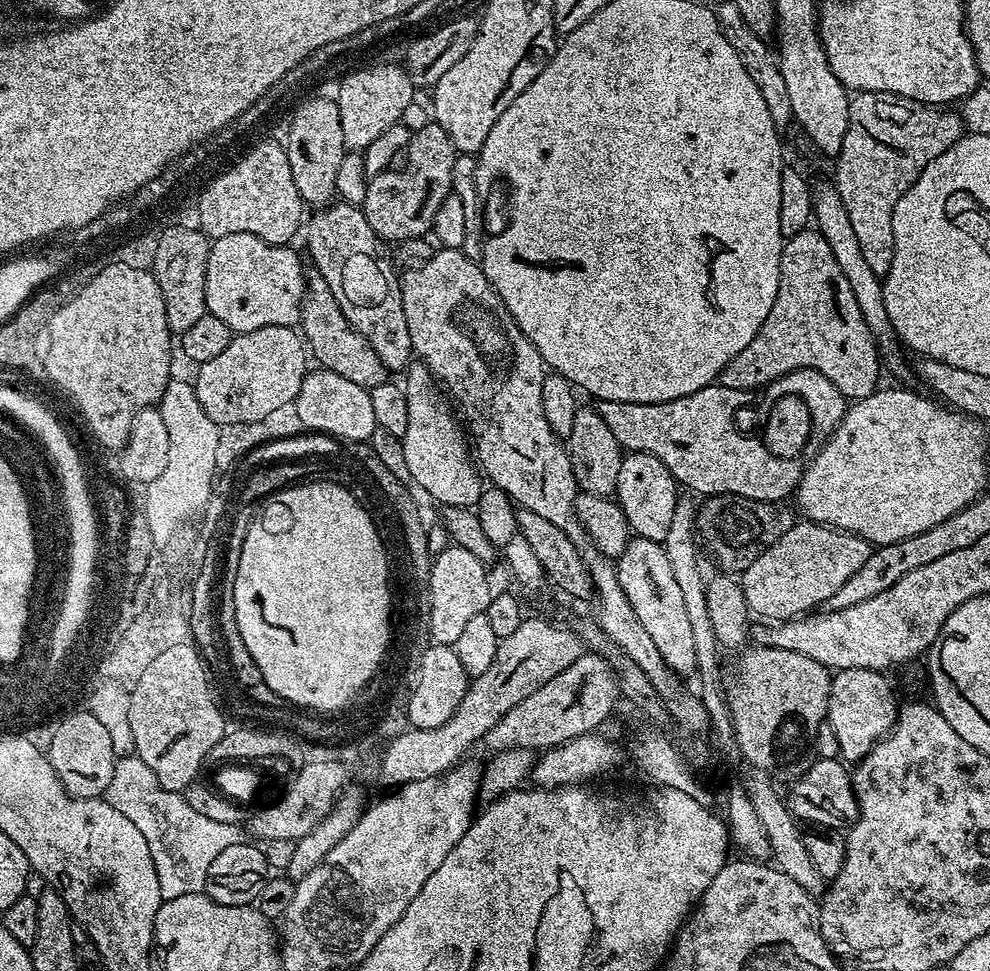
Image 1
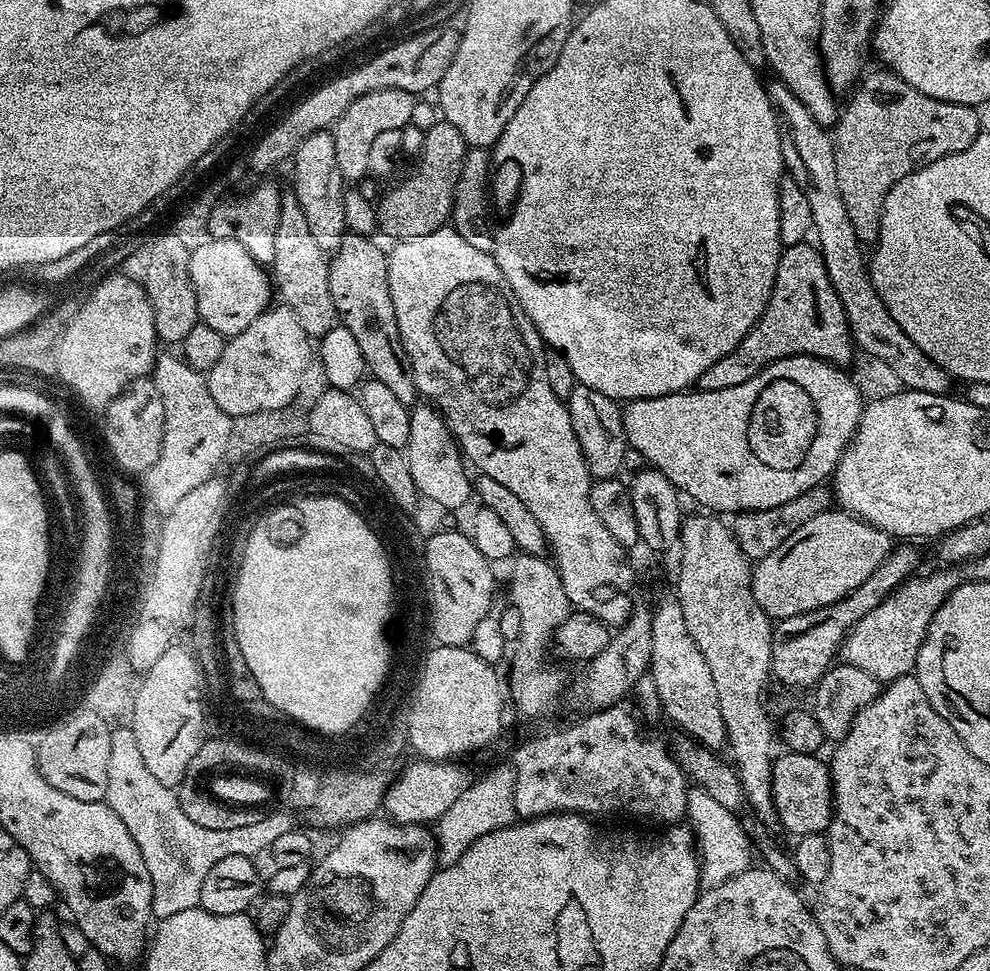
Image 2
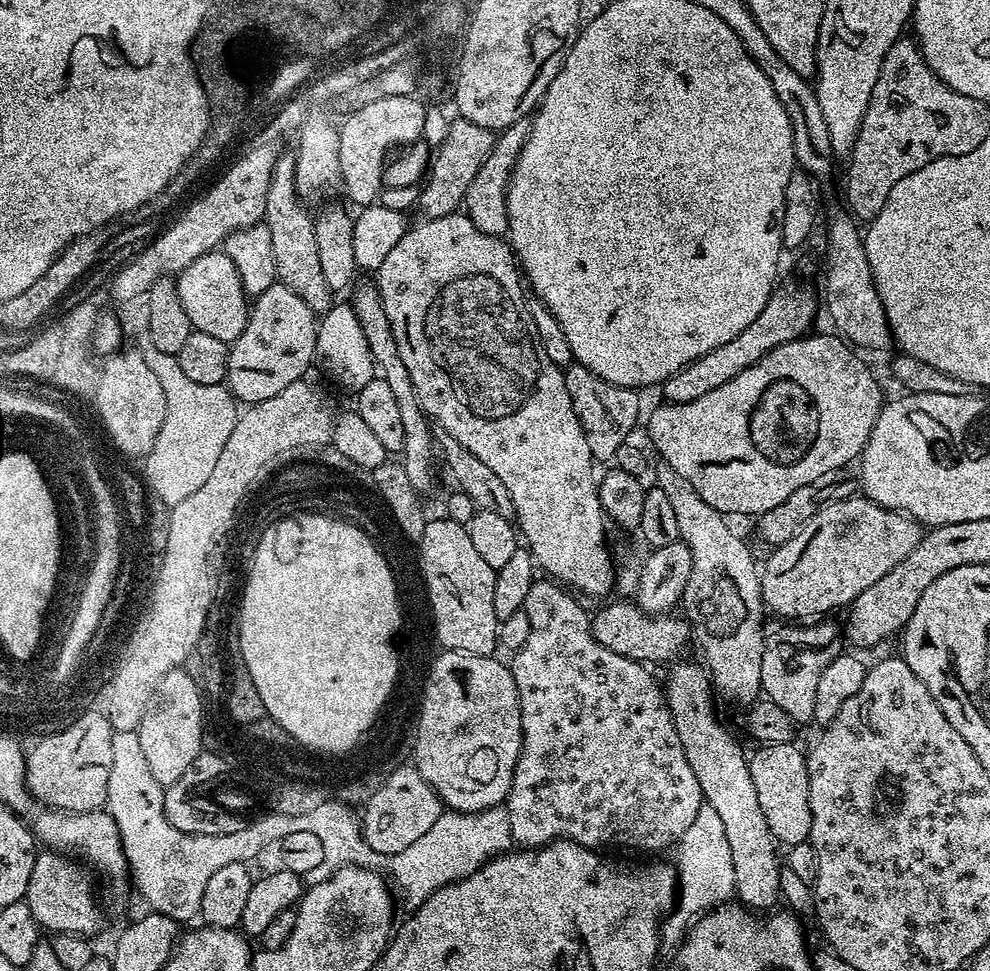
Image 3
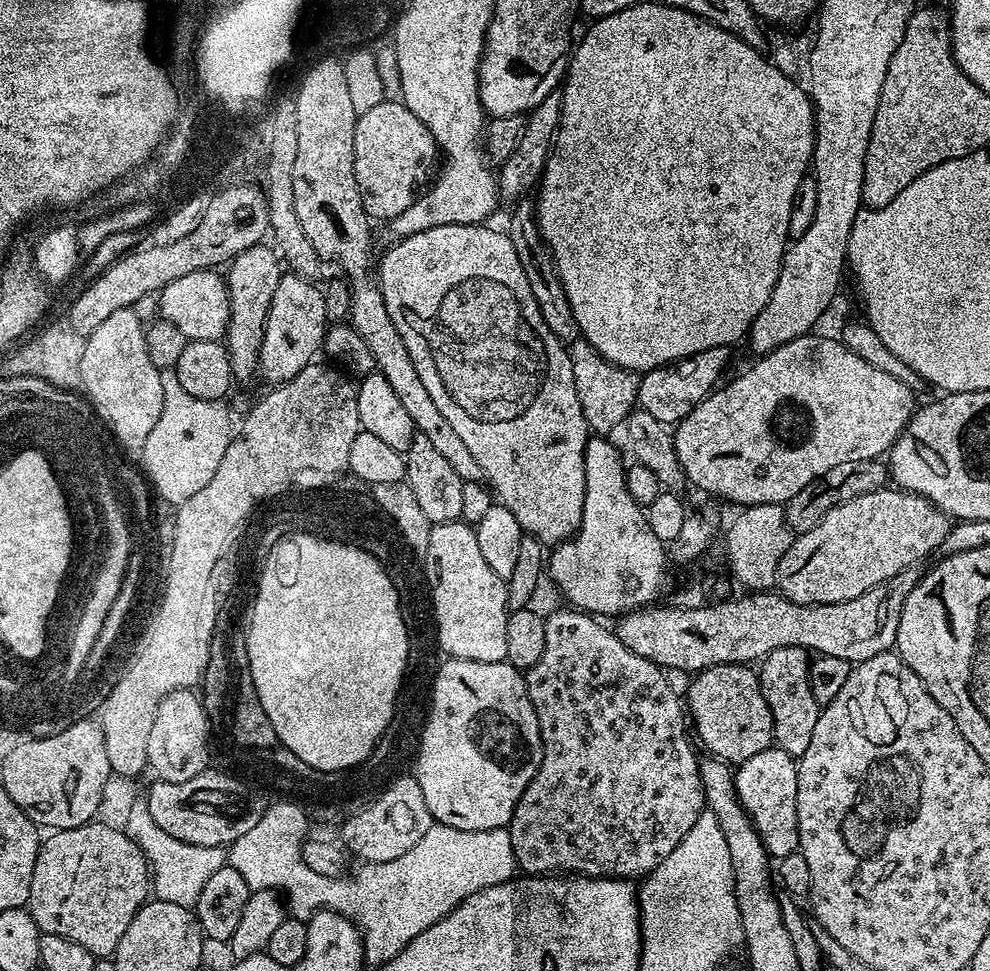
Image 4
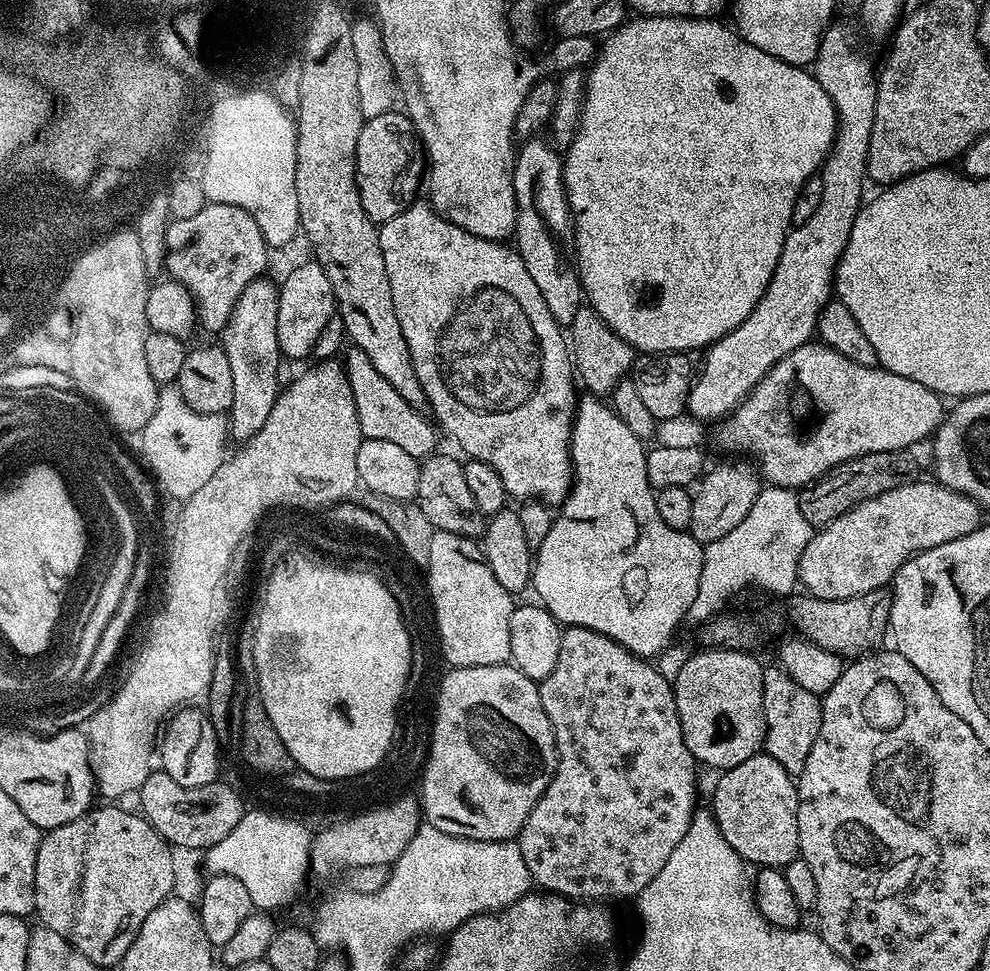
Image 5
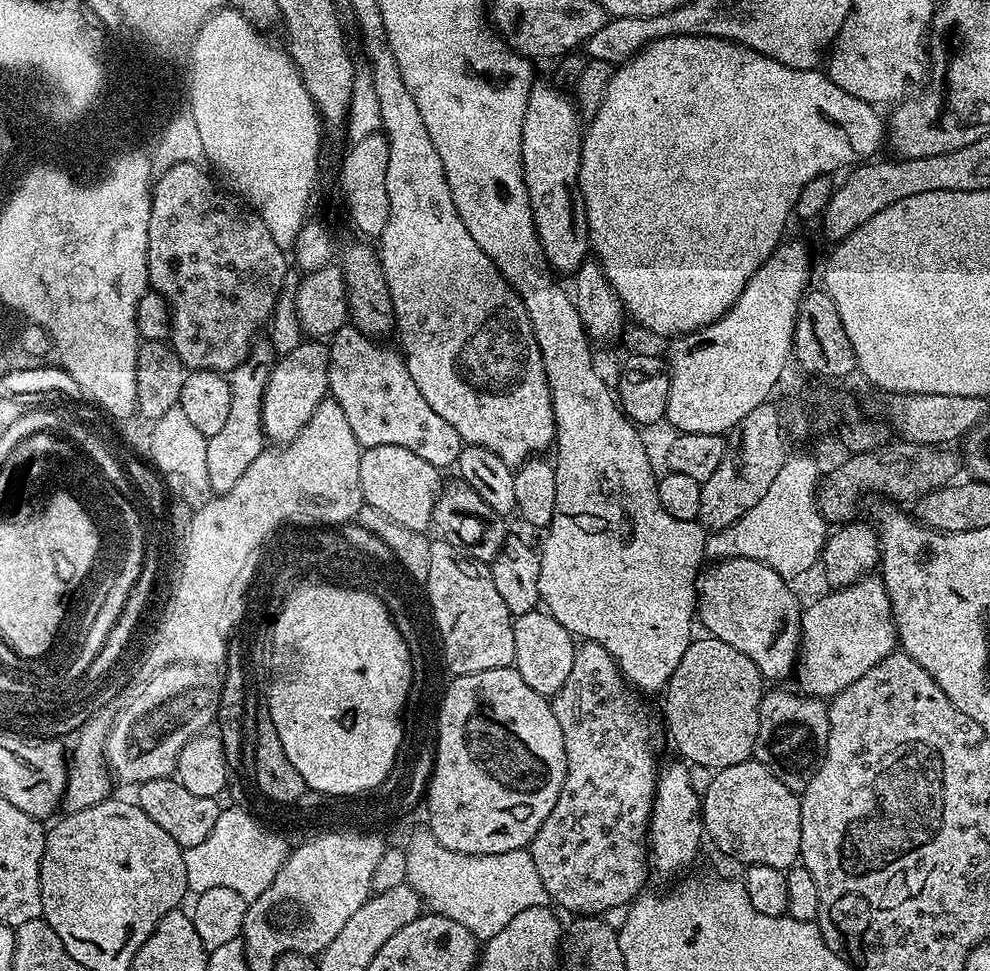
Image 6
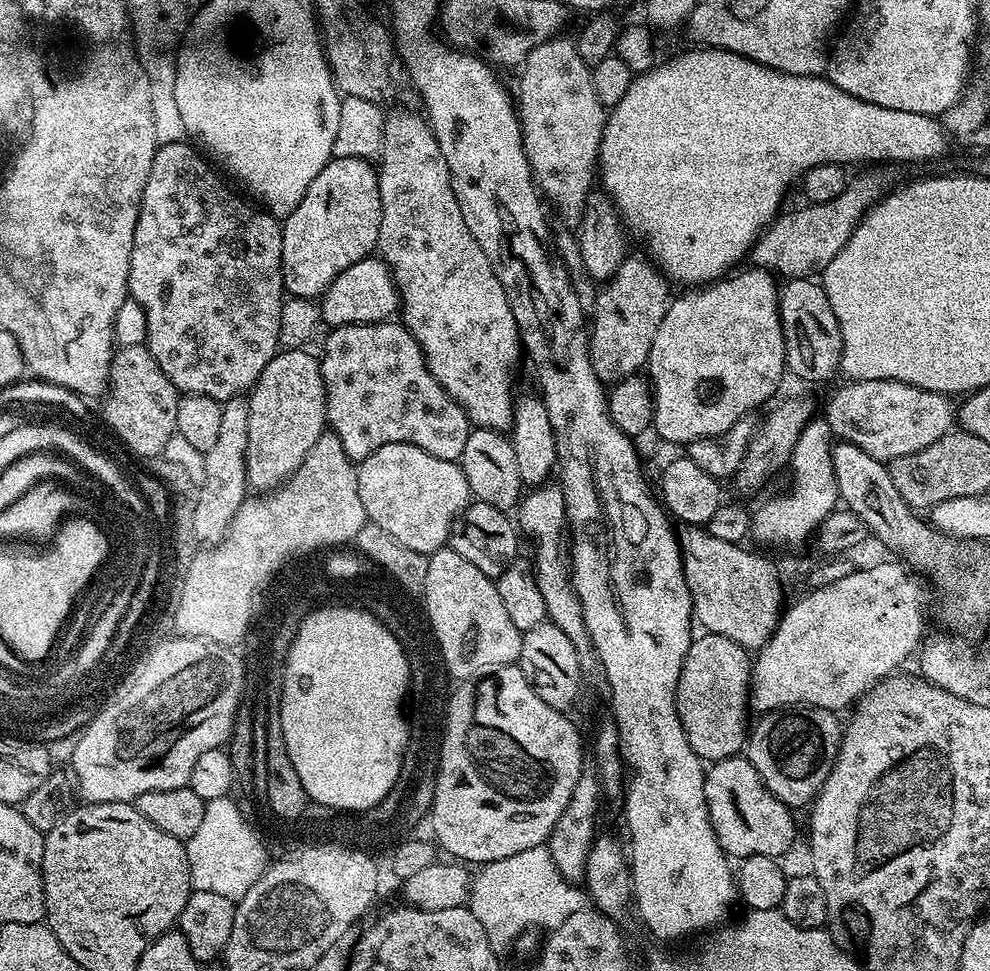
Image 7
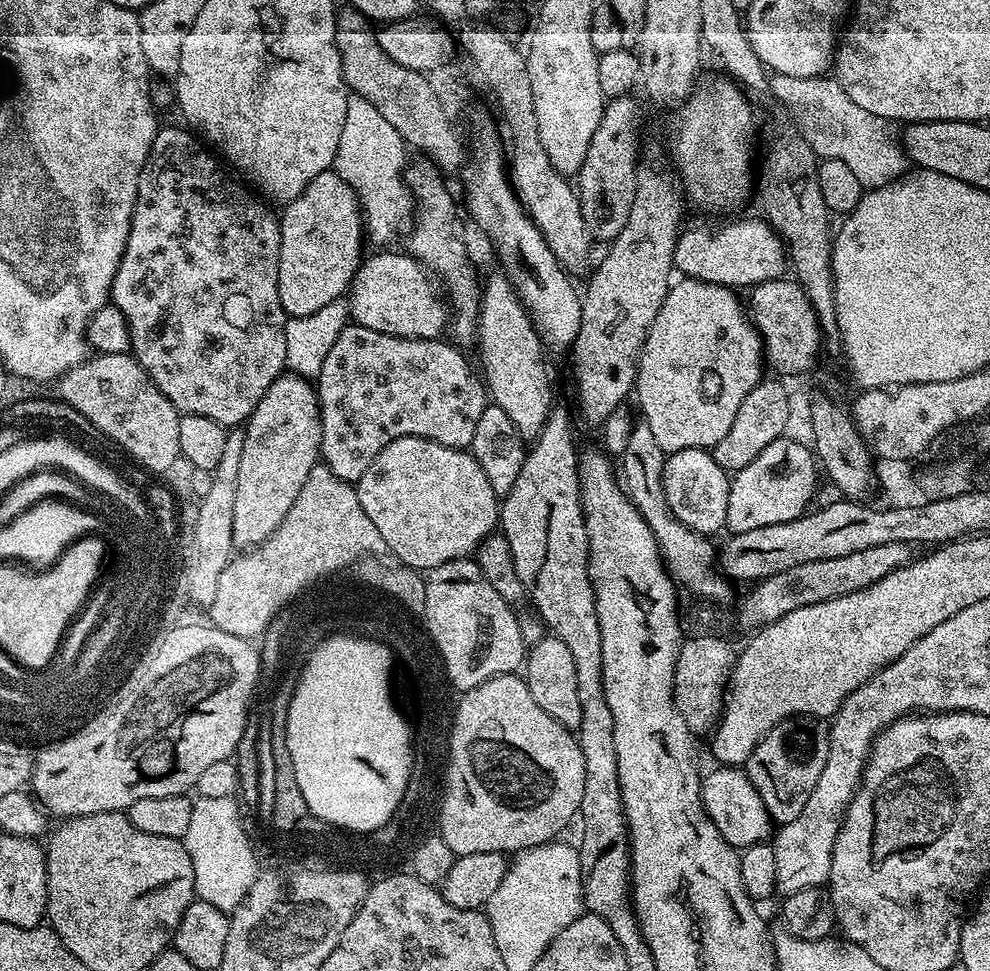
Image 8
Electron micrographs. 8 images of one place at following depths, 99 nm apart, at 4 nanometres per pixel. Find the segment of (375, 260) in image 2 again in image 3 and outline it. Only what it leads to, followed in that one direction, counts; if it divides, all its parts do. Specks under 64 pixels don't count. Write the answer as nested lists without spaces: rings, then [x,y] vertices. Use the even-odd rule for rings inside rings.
[[[372,282],[359,284],[357,283],[351,289],[350,303],[369,343],[379,379],[384,380],[386,386],[390,386],[390,390],[394,393],[394,399],[398,401],[398,411],[402,417],[402,427],[406,429],[402,450],[399,453],[400,465],[404,467],[406,474],[410,477],[414,490],[421,494],[427,494],[436,484],[436,476],[432,473],[434,432],[433,429],[428,429],[430,417],[426,415],[424,407],[420,405],[420,400],[416,397],[416,391],[410,382],[410,374],[406,370],[406,362],[402,362],[402,354],[398,354],[398,342],[394,342],[394,334],[390,330],[390,322],[386,318],[386,310],[382,306],[379,290]]]

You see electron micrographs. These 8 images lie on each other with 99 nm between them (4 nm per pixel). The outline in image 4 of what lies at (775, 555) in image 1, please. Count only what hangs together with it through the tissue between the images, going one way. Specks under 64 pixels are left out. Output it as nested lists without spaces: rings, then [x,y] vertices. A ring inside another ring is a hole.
[[[885,486],[870,494],[858,494],[858,498],[850,498],[850,502],[831,508],[814,530],[806,530],[793,539],[790,550],[786,550],[786,554],[782,554],[782,562],[778,562],[775,587],[780,595],[799,604],[833,604],[853,600],[858,598],[858,594],[866,594],[866,590],[886,582],[886,578],[894,578],[894,574],[902,570],[917,567],[921,563],[919,560],[939,549],[949,527],[950,517],[946,513],[913,492]]]

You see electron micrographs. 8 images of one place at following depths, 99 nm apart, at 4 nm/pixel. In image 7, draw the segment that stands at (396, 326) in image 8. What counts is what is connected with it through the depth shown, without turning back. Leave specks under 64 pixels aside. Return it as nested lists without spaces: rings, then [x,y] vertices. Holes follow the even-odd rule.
[[[375,255],[354,262],[324,291],[318,307],[325,325],[340,328],[344,324],[383,324],[391,321],[401,307],[400,292],[396,288],[396,279],[383,260]]]

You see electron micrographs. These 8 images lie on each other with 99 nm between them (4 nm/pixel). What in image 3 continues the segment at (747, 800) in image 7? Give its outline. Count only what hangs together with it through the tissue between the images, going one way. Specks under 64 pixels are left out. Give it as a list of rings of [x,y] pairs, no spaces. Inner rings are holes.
[[[795,743],[764,744],[756,753],[748,756],[750,779],[762,805],[766,826],[770,826],[774,839],[784,846],[803,844],[810,834],[810,782],[808,781],[808,757],[795,748]]]

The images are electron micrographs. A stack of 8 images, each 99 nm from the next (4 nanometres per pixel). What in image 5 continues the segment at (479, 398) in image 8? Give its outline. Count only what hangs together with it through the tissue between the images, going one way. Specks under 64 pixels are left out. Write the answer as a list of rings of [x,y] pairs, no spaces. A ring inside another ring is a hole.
[[[352,350],[346,359],[346,371],[350,390],[354,392],[354,406],[358,410],[358,426],[363,439],[382,438],[382,442],[394,442],[394,446],[402,446],[402,450],[417,462],[437,451],[437,425],[421,409],[410,406],[410,402],[406,402],[406,398],[402,398],[402,394],[398,394],[398,390],[394,390],[378,370],[374,370],[374,362],[370,362],[364,352]]]

